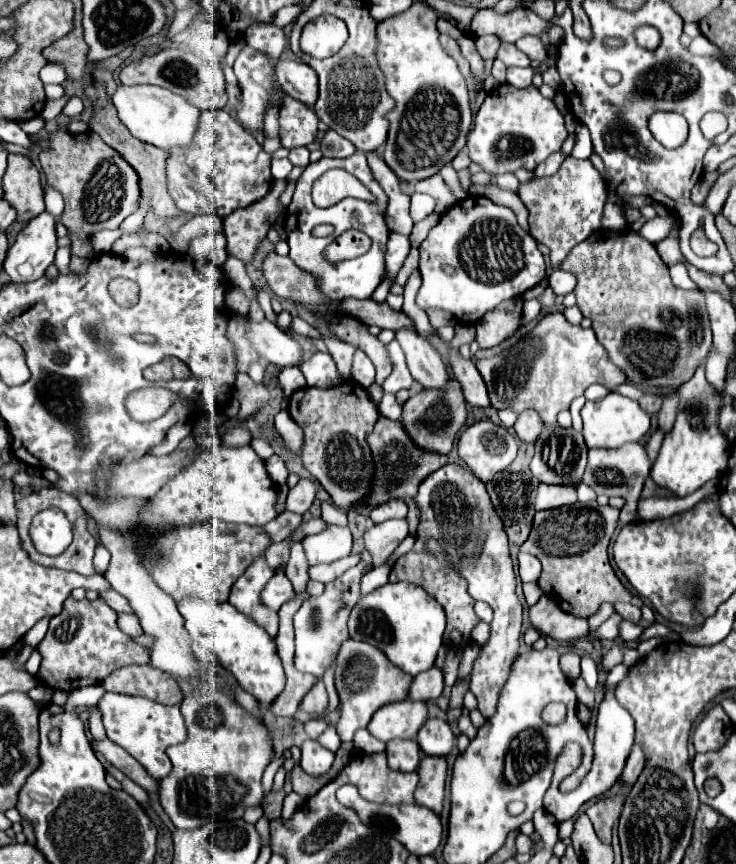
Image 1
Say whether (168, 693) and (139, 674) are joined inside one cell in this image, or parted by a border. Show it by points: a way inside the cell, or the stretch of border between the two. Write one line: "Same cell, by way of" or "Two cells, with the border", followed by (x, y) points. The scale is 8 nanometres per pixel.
Same cell, by way of (161, 689), (149, 689)

